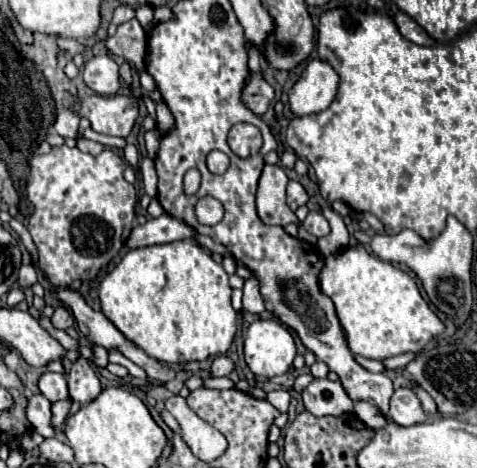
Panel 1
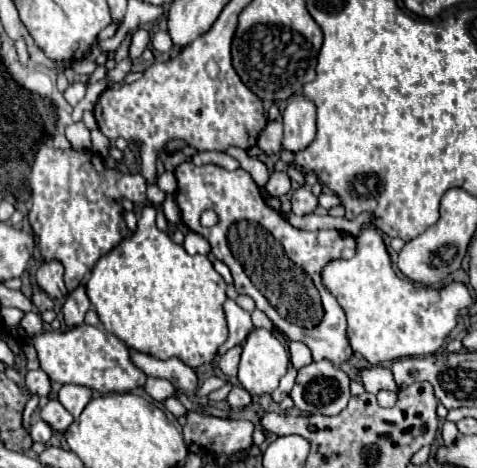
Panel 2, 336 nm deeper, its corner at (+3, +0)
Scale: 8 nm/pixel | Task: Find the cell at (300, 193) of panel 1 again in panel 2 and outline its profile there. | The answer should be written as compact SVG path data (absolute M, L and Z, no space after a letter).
M273 171L271 173L271 179L267 183L267 193L269 195L275 195L275 197L283 197L291 191L291 181L289 181L289 175L287 173L281 173L281 171Z

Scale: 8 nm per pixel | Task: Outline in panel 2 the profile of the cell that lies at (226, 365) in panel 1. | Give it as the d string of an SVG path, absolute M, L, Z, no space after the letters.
M237 345L237 347L229 349L225 355L221 355L221 359L219 359L219 369L221 369L229 379L235 379L235 377L237 377L239 357L241 357L241 347Z

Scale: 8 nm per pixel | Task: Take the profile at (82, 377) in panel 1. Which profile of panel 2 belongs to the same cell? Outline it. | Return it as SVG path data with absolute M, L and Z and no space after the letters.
M63 385L59 391L59 401L77 419L81 415L81 411L85 409L85 405L91 401L91 395L93 395L93 391L89 387Z

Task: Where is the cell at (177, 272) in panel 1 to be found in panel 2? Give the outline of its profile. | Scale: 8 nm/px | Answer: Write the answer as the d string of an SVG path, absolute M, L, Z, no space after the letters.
M155 207L143 209L137 231L125 237L113 251L97 261L85 285L89 299L109 333L119 337L131 349L157 359L177 357L193 369L211 363L227 339L227 323L223 315L223 303L227 299L225 287L223 277L215 271L213 263L205 255L189 255L183 245L173 243L163 231L157 229Z

